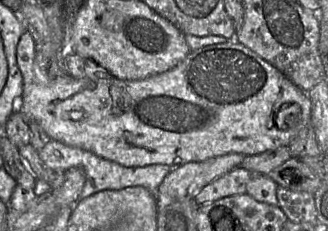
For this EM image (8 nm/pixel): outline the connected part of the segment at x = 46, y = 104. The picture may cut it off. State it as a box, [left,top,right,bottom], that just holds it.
[16,31,312,169]

